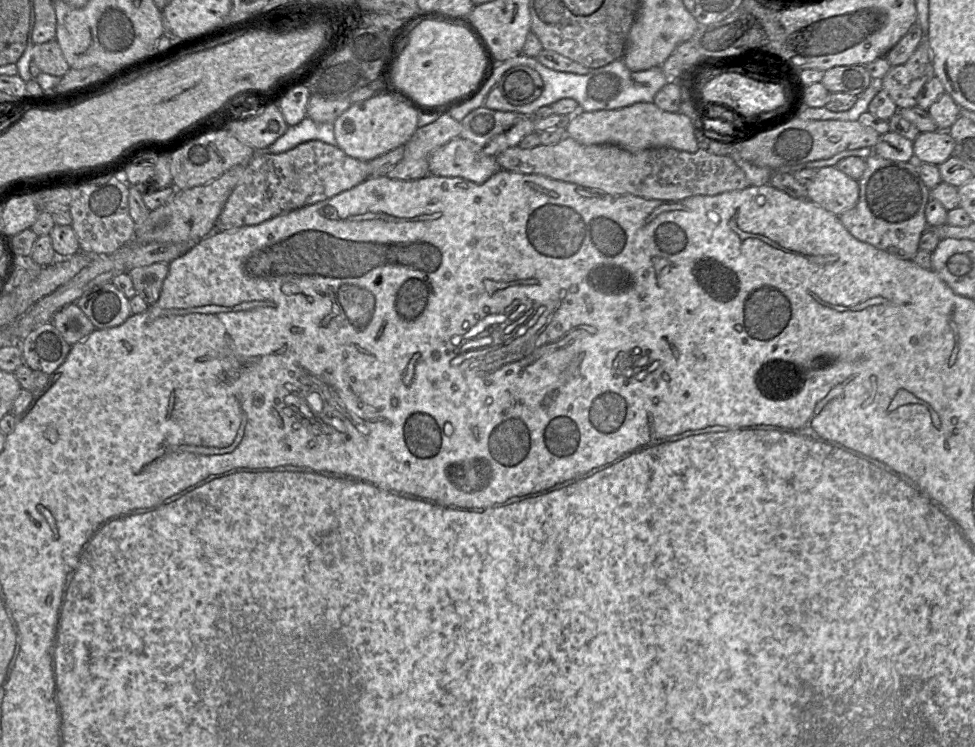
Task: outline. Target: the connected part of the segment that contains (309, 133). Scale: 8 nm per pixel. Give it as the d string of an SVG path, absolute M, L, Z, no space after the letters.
M305 117L300 123L294 126L289 126L286 132L278 138L272 145L267 147L264 151L256 152L267 152L271 154L279 154L291 150L299 144L308 141L322 141L324 143L337 146L337 142L334 136L333 124L332 123L317 123L309 117Z

